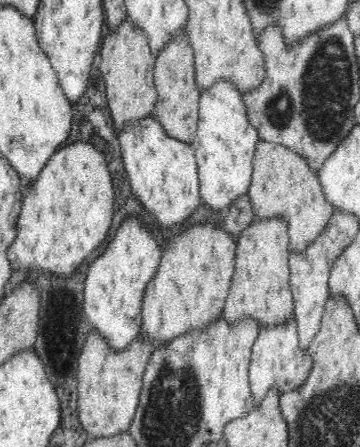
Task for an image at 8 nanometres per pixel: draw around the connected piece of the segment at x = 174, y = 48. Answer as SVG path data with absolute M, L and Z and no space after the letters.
M184 28L176 32L176 36L164 46L164 50L160 50L160 54L156 54L153 81L157 92L155 118L172 138L192 143L199 118L200 91L195 81L193 48Z

